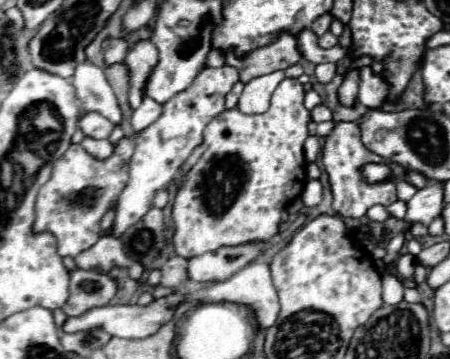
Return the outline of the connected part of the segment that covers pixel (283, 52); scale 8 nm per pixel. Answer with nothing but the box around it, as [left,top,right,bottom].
[225,34,301,84]

